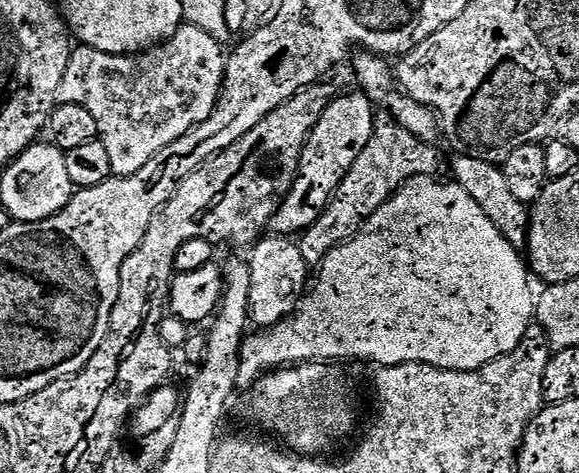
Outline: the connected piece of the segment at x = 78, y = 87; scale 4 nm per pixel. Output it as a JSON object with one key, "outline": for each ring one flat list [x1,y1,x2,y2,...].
{"outline":[[185,24,161,45,140,54,104,54,82,45,79,52,69,57,65,86,71,93,78,94,73,96,80,99,91,116,95,116,99,141,107,150,110,168,116,177,126,178,139,172,151,156,159,156,163,148,175,144,175,140,194,126,203,124,203,120,215,112,221,85,225,82,227,54,221,50,224,50,222,43,217,42,215,36,207,36,203,28]]}

